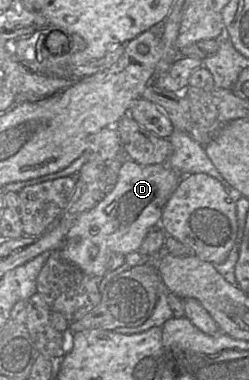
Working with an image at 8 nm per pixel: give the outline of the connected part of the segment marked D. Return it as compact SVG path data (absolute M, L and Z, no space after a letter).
M132 159L126 160L119 170L115 186L92 209L83 213L70 228L58 250L60 256L88 276L101 279L107 274L106 262L110 254L119 253L125 256L138 252L149 228L161 224L163 207L181 178L166 164L140 165Z

